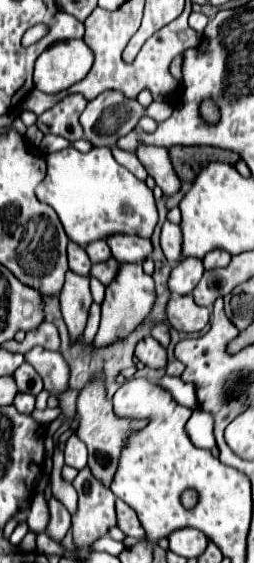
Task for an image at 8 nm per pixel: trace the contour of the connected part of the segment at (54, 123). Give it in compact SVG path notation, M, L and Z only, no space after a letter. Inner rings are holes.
M70 94L62 102L58 102L54 108L40 114L36 124L42 130L42 134L58 134L70 142L80 140L82 138L82 126L78 122L78 116L82 114L84 106L86 106L84 96Z

